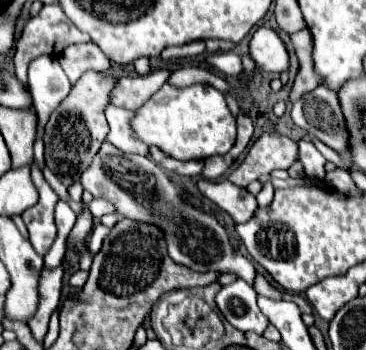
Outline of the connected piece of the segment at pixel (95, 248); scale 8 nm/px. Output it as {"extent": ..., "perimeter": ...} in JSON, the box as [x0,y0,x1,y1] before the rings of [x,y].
{"extent":[88,224,110,255],"perimeter":[[[103,224],[95,226],[90,234],[88,248],[92,255],[95,255],[102,247],[104,239],[109,235],[110,229]]]}

